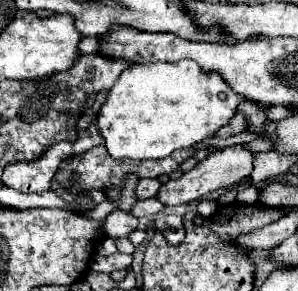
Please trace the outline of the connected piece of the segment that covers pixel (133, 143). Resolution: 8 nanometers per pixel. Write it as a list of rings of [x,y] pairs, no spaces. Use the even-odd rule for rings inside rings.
[[[192,59],[132,65],[122,71],[100,107],[98,127],[114,159],[164,159],[176,149],[194,147],[214,137],[238,113],[242,101],[246,97],[234,93],[216,71],[204,71]]]

